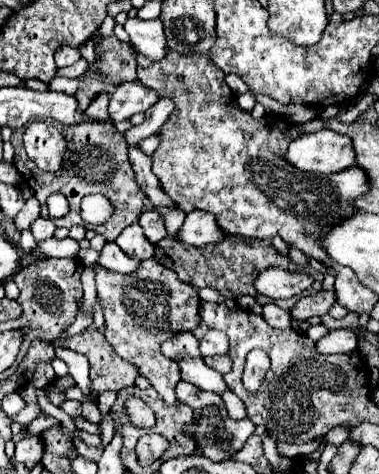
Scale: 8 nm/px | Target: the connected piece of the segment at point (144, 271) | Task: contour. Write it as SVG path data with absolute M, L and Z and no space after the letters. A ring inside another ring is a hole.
M154 257L142 261L132 275L120 275L98 267L96 287L106 317L106 341L124 361L130 361L138 373L150 381L166 403L174 403L180 371L174 360L161 353L161 345L172 335L194 331L200 325L198 291L192 285L182 283L172 269L162 267Z

